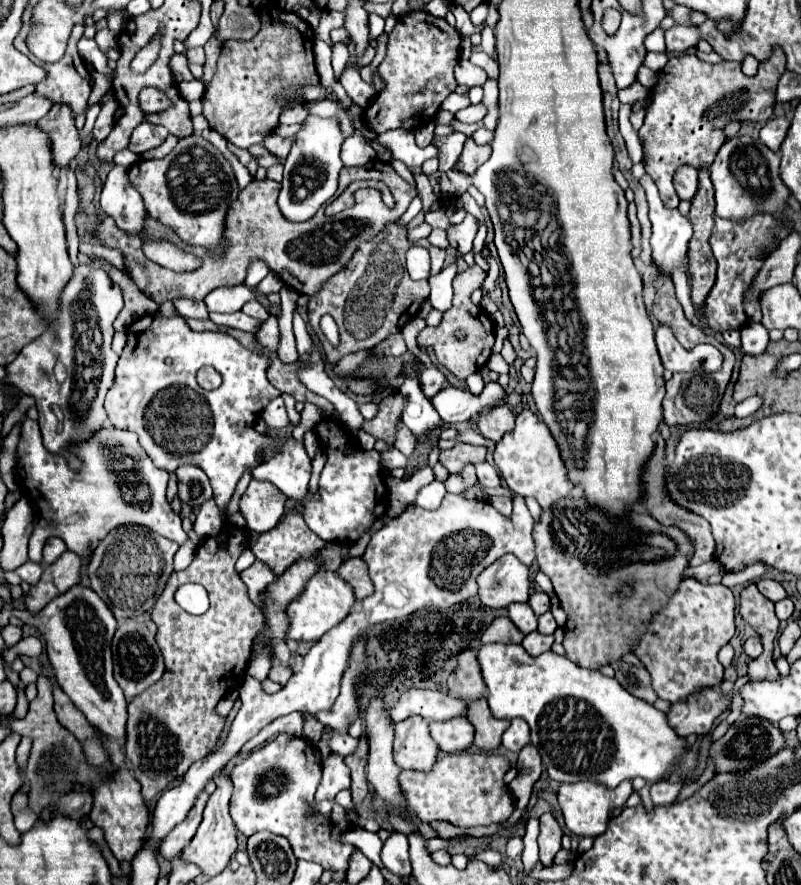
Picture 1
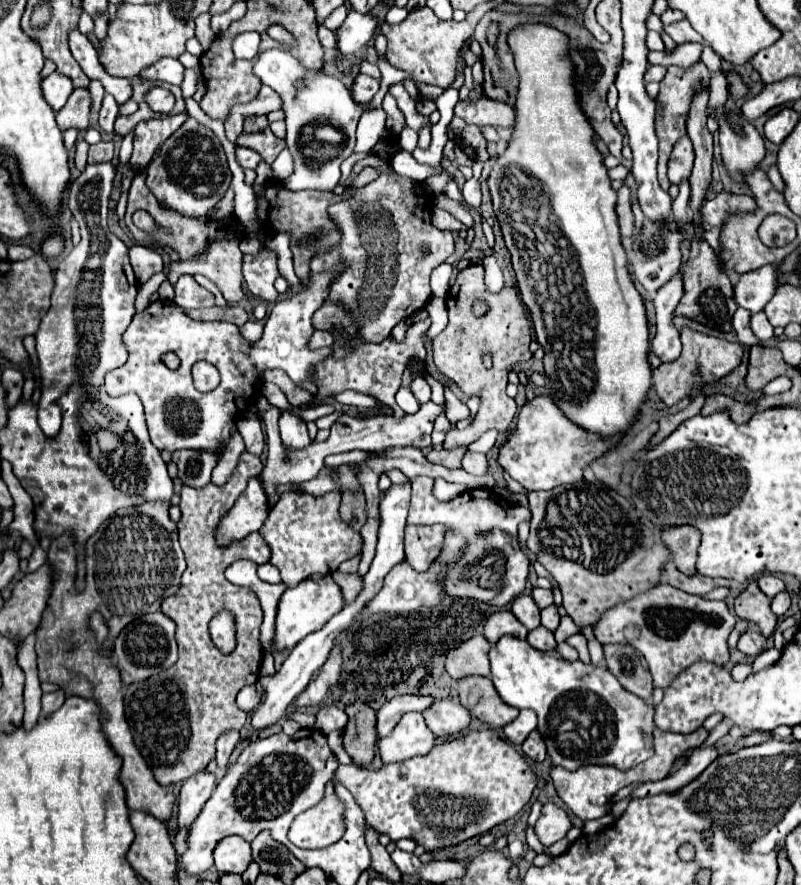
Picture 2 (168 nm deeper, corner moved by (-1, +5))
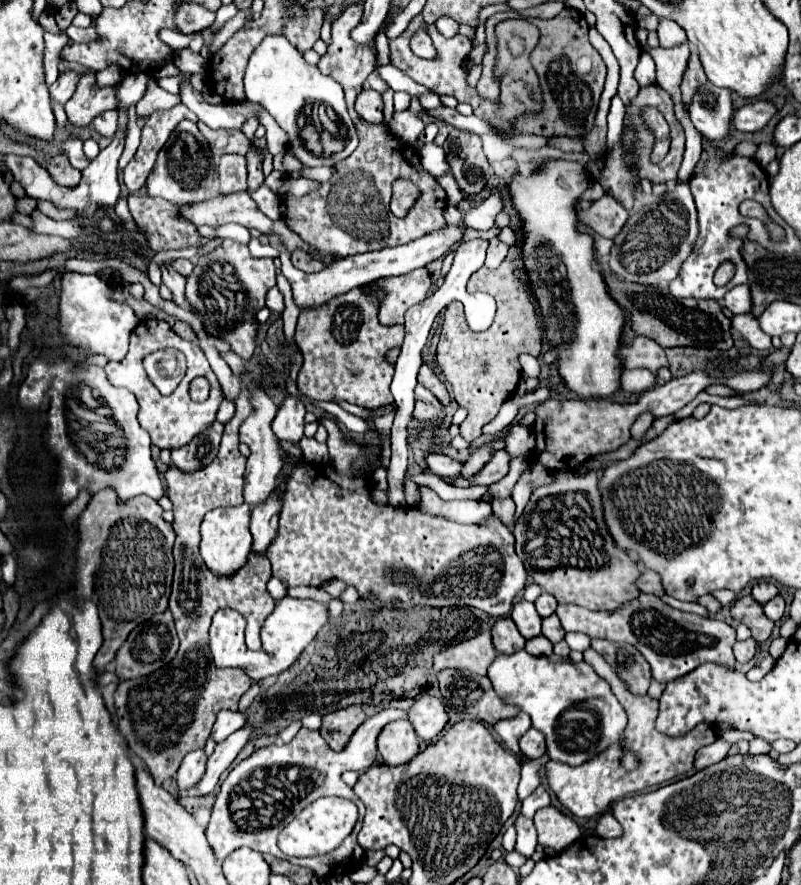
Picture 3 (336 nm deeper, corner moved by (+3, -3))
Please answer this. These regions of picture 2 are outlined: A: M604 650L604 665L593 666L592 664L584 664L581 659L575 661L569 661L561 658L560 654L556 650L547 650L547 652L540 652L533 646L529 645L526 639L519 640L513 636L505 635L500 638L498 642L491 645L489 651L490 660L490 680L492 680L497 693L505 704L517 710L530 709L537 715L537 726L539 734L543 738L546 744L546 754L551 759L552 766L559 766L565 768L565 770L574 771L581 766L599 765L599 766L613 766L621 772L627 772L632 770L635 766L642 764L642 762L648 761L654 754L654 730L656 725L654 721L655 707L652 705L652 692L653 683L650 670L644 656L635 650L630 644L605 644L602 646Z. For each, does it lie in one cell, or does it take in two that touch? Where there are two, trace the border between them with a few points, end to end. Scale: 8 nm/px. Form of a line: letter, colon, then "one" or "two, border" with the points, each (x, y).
A: two, border (604, 665), (625, 688), (650, 702)

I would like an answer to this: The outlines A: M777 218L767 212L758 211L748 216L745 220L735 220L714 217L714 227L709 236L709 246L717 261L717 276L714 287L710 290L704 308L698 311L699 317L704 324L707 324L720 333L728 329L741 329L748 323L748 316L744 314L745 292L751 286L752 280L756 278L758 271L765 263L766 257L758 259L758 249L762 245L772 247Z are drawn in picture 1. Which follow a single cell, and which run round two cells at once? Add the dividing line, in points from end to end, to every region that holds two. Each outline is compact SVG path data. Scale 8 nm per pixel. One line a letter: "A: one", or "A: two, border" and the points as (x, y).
A: one

